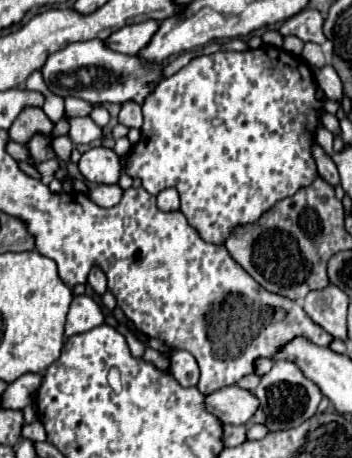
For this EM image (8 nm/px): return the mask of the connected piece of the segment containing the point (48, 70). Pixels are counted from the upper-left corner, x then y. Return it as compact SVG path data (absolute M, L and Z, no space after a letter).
M103 40L91 42L73 42L71 46L51 54L43 66L43 78L51 92L65 98L77 96L91 104L125 104L135 102L143 104L149 94L163 82L163 66L159 62L143 62L139 56L127 56L113 52Z

